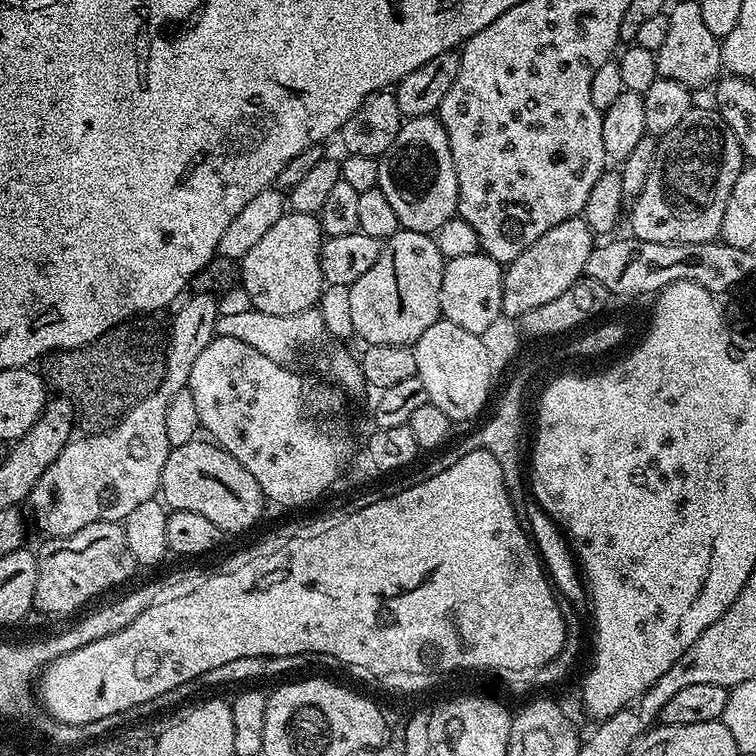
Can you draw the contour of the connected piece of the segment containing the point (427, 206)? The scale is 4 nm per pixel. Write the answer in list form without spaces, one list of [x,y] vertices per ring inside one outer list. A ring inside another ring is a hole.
[[[409,116],[398,130],[398,138],[390,142],[390,150],[379,157],[378,186],[382,194],[386,194],[394,214],[398,214],[401,229],[410,232],[427,232],[434,234],[452,216],[457,215],[460,207],[458,194],[458,174],[454,170],[454,158],[450,154],[450,138],[446,138],[446,130],[442,122],[435,116]]]

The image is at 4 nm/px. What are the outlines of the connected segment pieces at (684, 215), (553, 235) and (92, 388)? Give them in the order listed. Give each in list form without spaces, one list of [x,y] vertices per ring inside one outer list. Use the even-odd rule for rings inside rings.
[[[692,107],[686,118],[682,118],[682,122],[678,122],[678,126],[670,130],[670,134],[659,137],[656,157],[646,178],[646,186],[642,186],[642,194],[638,194],[630,204],[631,235],[635,239],[668,244],[706,243],[715,241],[720,236],[727,199],[730,198],[735,180],[746,165],[746,157],[738,146],[738,138],[734,138],[734,130],[726,126],[719,112],[708,108]]]
[[[571,216],[566,222],[558,222],[558,226],[546,230],[534,246],[526,246],[526,250],[522,250],[522,254],[504,268],[503,315],[522,318],[530,310],[546,306],[546,302],[554,302],[558,294],[566,294],[566,290],[570,290],[570,286],[585,275],[584,267],[593,247],[594,233],[580,216]]]
[[[137,314],[121,324],[116,324],[108,332],[103,332],[97,340],[77,348],[62,348],[55,354],[43,357],[42,375],[49,389],[57,388],[57,393],[67,394],[76,405],[82,420],[93,424],[93,429],[107,430],[116,425],[138,402],[142,402],[164,380],[164,357],[166,355],[166,328],[156,321],[152,314]]]

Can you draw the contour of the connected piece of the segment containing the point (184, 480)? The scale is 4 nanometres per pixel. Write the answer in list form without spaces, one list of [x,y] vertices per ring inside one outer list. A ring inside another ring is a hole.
[[[200,439],[177,444],[169,451],[160,479],[159,495],[163,503],[172,510],[194,510],[194,514],[210,518],[224,534],[254,527],[266,505],[266,497],[254,474],[219,444]]]

